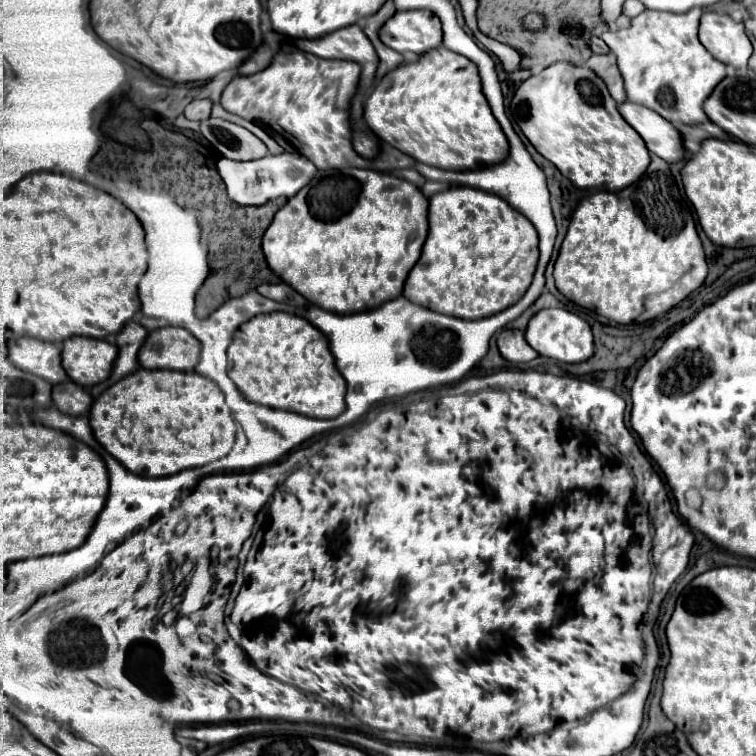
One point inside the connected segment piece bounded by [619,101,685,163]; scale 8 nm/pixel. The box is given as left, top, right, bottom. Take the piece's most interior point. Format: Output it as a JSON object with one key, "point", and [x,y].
{"point":[662,139]}

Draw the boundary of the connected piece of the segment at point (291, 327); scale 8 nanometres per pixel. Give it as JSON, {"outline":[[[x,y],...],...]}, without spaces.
{"outline":[[[269,313],[249,319],[237,329],[227,359],[229,377],[249,401],[315,419],[339,417],[345,411],[347,383],[335,367],[329,341],[303,317]]]}

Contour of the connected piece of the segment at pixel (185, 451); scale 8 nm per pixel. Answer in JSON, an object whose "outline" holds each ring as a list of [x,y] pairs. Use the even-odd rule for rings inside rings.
{"outline":[[[139,369],[95,399],[89,421],[95,439],[123,467],[147,477],[203,467],[225,457],[229,451],[243,451],[247,443],[241,427],[235,434],[231,409],[221,389],[195,371]]]}

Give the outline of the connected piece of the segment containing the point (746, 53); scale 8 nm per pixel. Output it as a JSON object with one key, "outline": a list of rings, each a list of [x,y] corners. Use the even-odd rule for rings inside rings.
{"outline":[[[713,11],[703,13],[699,39],[717,61],[733,65],[735,69],[747,67],[753,53],[753,45],[743,29],[743,23],[735,23],[729,15]]]}

